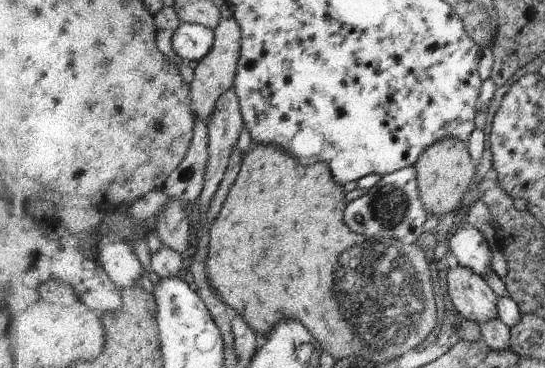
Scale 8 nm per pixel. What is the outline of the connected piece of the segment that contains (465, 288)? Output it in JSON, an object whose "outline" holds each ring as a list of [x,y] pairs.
{"outline":[[[451,261],[446,281],[453,311],[461,319],[478,324],[498,319],[498,296],[482,276]]]}

